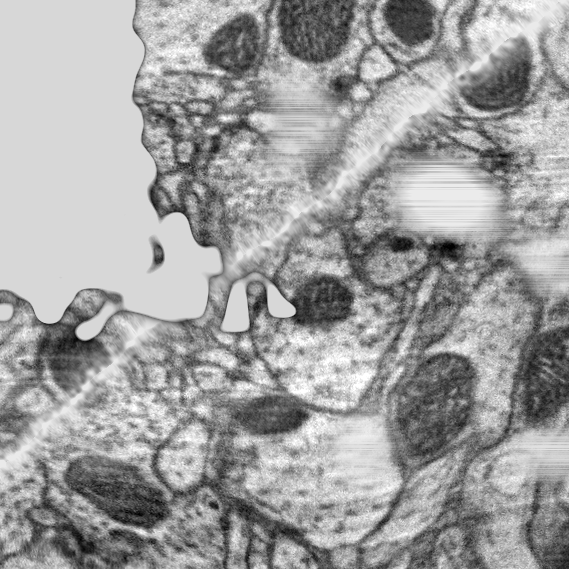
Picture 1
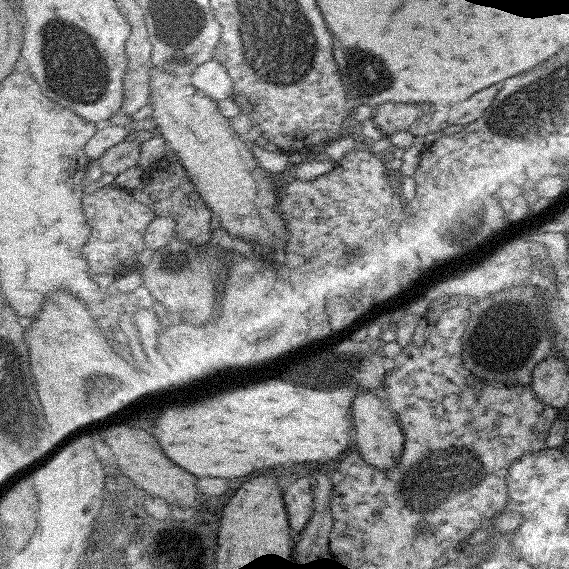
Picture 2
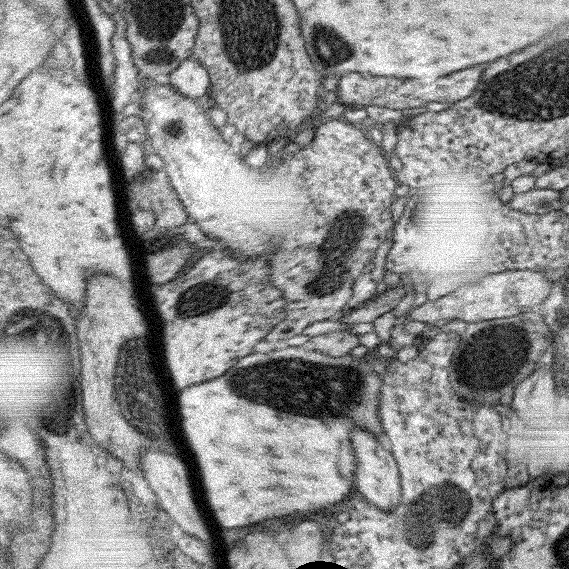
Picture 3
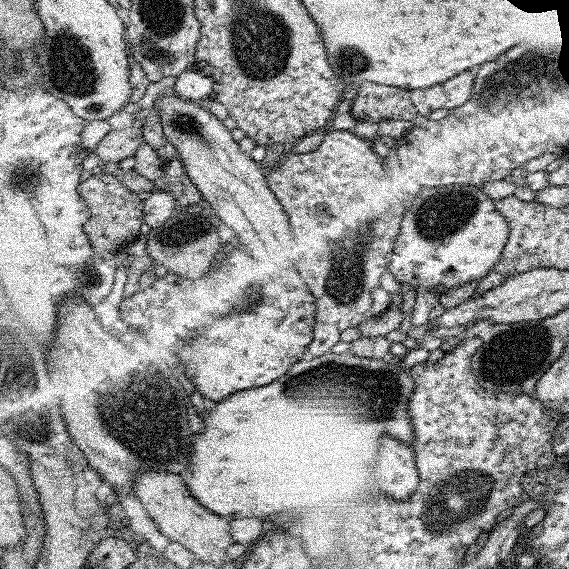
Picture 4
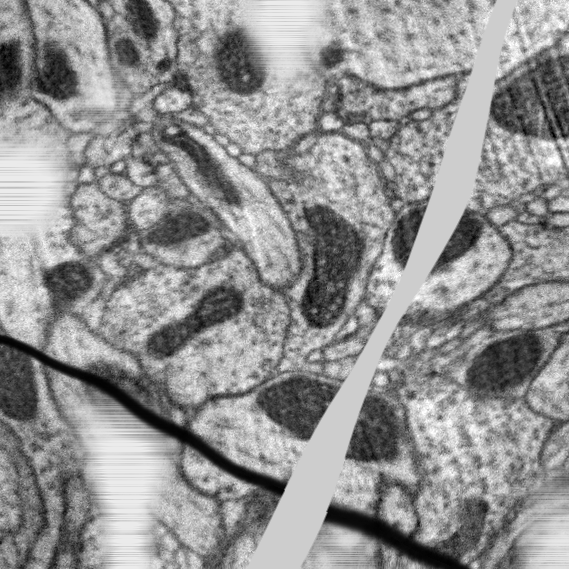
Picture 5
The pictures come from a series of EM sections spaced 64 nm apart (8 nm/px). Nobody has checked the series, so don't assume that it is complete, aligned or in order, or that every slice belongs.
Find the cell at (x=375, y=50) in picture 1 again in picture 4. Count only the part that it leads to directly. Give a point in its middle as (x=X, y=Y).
(x=195, y=85)

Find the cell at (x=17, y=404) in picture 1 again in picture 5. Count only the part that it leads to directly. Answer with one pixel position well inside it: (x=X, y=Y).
(x=550, y=392)

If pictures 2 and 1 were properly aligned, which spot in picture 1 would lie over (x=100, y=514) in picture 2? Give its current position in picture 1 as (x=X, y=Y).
(x=461, y=553)

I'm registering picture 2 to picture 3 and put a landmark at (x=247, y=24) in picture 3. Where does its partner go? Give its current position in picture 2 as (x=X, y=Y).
(x=275, y=41)

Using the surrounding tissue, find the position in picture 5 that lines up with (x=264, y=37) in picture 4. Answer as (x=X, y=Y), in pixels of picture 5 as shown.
(x=240, y=49)

